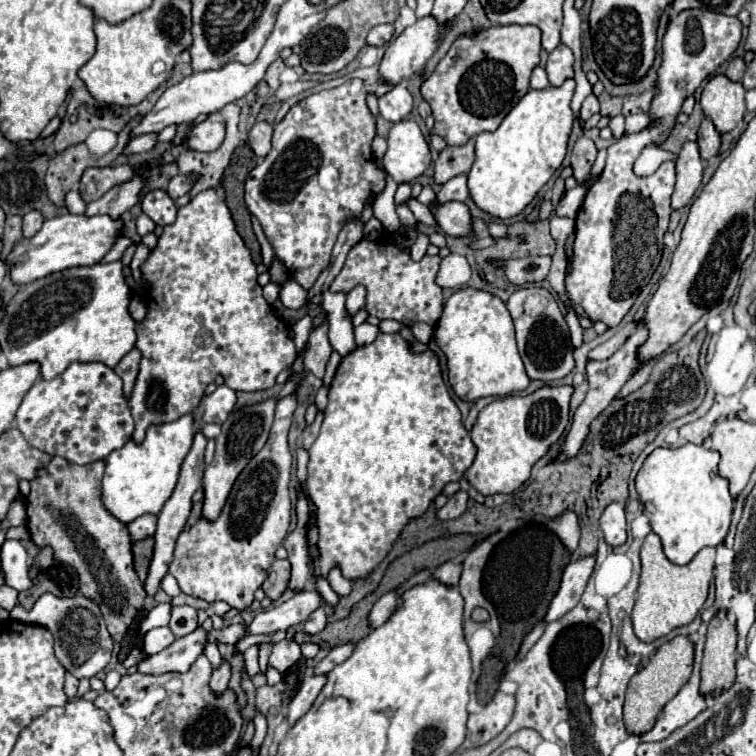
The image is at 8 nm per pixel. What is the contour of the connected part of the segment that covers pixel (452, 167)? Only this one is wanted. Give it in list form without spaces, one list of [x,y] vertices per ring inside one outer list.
[[[468,140],[464,146],[448,146],[440,152],[434,168],[434,180],[438,184],[444,184],[446,180],[466,174],[474,162],[474,140]]]

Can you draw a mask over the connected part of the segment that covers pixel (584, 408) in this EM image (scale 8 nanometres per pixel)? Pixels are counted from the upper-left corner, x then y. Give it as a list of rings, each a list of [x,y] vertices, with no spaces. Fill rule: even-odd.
[[[640,322],[638,328],[636,328],[636,332],[618,348],[618,352],[610,360],[602,360],[602,362],[588,360],[588,364],[586,364],[586,376],[588,376],[588,382],[590,382],[590,390],[588,390],[584,402],[580,404],[580,408],[576,410],[574,420],[572,420],[572,428],[570,428],[568,436],[566,436],[566,444],[562,448],[562,454],[566,458],[572,458],[580,450],[584,438],[588,436],[588,428],[590,428],[592,420],[614,400],[614,396],[628,382],[628,378],[638,370],[638,364],[640,364],[640,360],[638,360],[638,348],[640,348],[640,344],[644,344],[644,340],[648,340],[648,328]]]

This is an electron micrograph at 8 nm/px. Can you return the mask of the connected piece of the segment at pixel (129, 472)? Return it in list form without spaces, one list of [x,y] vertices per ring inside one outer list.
[[[184,414],[174,422],[164,422],[160,426],[152,424],[146,430],[146,438],[136,444],[132,438],[106,458],[106,472],[102,480],[102,500],[110,514],[120,522],[128,524],[142,514],[158,514],[172,496],[180,464],[188,454],[196,434],[194,414]]]

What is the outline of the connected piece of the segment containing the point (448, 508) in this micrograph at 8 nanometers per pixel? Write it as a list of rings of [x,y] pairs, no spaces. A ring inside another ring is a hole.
[[[458,490],[454,496],[448,498],[446,506],[436,512],[436,518],[438,520],[452,520],[452,518],[462,516],[466,510],[466,502],[468,502],[468,494],[464,490]]]

